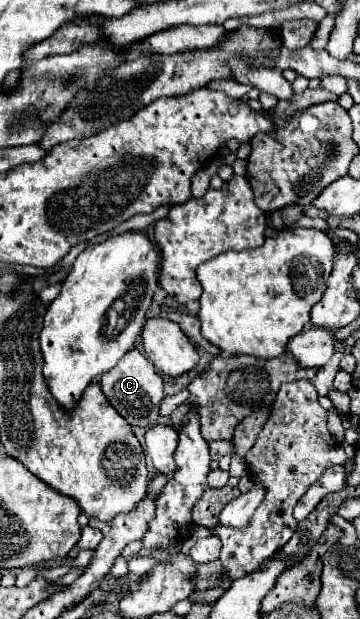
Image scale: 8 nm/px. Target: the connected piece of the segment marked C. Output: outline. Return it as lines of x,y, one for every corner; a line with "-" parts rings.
138,349
128,351
110,373
104,373
102,379
100,379
100,387
102,387
102,393
106,395
108,403
132,427
150,429
150,427
154,427
158,423
158,407
160,407
160,401
164,399
162,377
158,375
156,367

